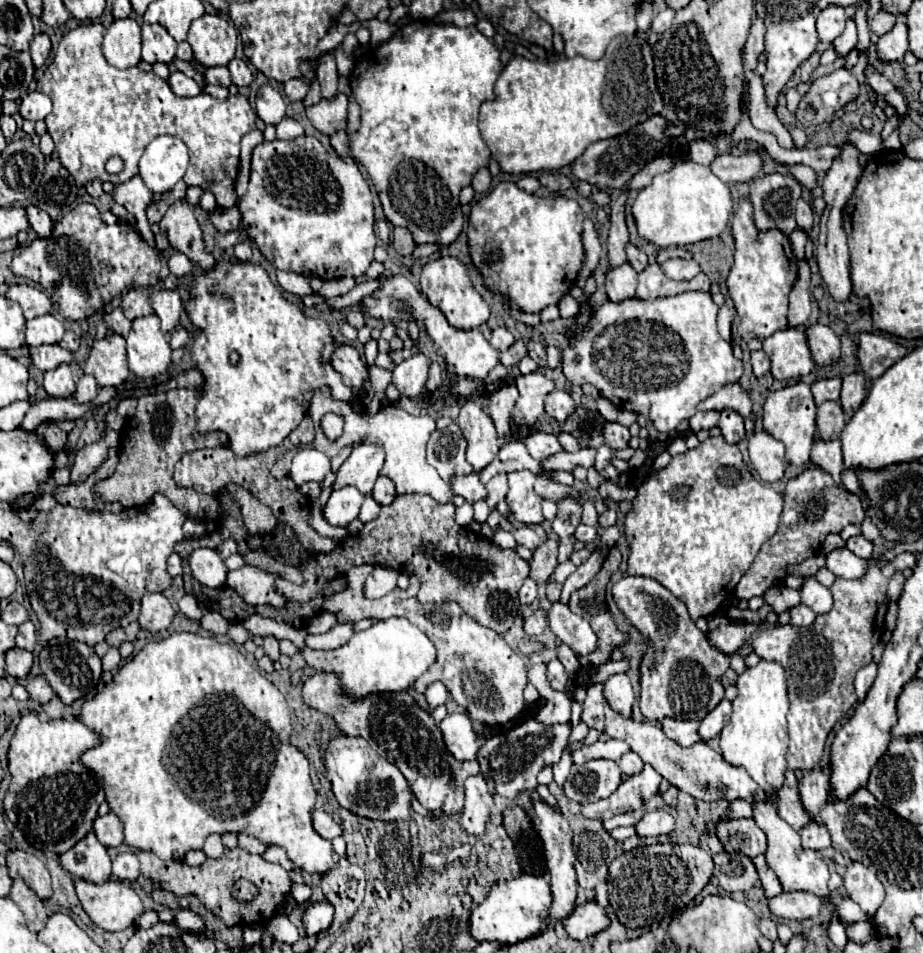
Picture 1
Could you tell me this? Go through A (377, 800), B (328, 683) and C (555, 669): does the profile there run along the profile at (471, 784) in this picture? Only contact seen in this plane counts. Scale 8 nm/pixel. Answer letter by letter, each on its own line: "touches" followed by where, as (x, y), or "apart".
A: apart
B: touches (463, 790)
C: apart

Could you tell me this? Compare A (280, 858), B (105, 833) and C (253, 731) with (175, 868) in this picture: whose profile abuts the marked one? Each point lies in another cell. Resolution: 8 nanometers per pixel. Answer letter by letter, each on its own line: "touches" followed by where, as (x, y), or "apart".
A: touches (275, 863)
B: apart
C: touches (157, 855)

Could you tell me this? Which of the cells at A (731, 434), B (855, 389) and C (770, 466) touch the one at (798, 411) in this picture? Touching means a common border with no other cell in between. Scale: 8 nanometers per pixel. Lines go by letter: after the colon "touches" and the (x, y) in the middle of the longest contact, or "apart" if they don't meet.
A: apart
B: apart
C: touches (779, 441)

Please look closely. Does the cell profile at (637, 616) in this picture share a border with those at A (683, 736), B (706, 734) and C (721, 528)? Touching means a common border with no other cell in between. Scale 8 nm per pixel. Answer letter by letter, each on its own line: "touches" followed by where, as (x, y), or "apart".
A: touches (678, 719)
B: touches (712, 709)
C: touches (667, 589)

